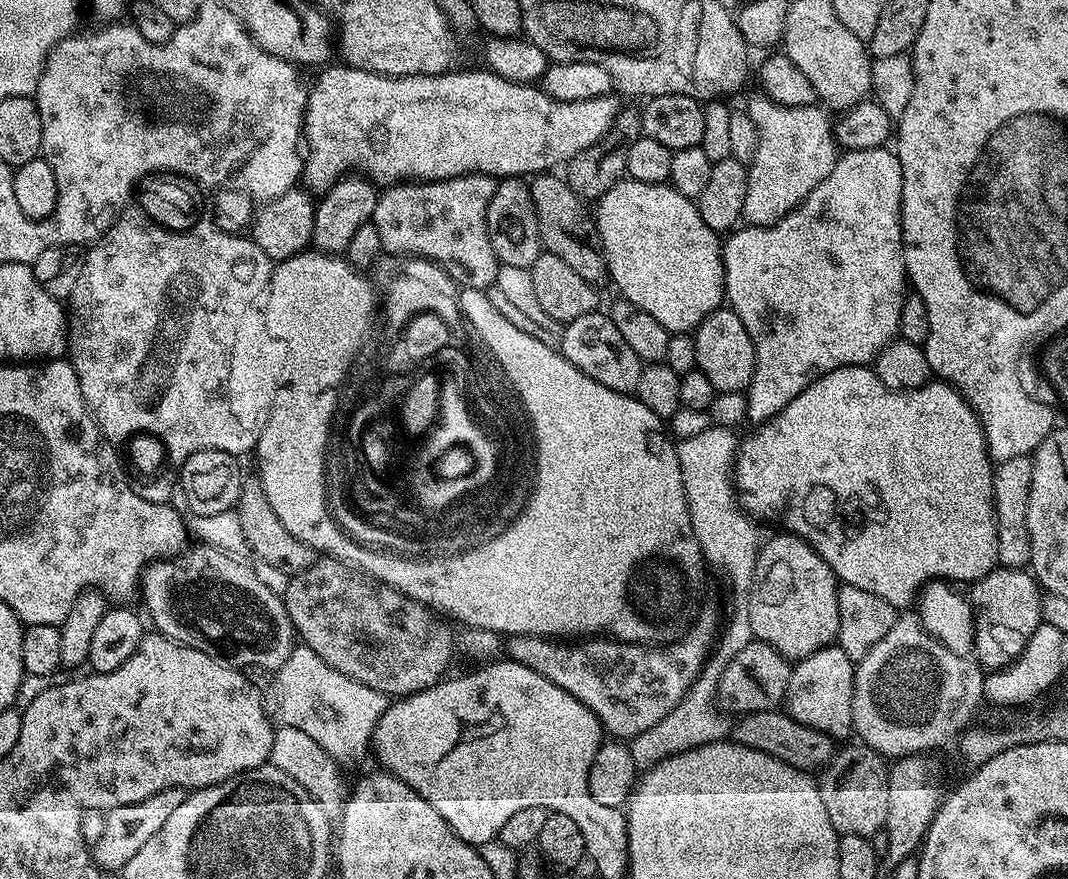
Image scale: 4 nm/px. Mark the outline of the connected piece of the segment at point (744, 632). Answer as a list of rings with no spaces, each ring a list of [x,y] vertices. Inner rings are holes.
[[[713,426],[702,430],[702,434],[698,434],[694,438],[686,438],[676,444],[678,466],[682,466],[682,482],[684,483],[686,502],[690,510],[690,524],[694,526],[694,534],[698,538],[701,550],[704,552],[705,561],[709,565],[714,564],[720,570],[721,574],[724,575],[725,582],[728,583],[729,590],[732,591],[732,613],[729,614],[728,621],[725,624],[723,621],[718,632],[718,639],[709,655],[708,663],[704,665],[699,678],[694,681],[690,690],[684,695],[682,702],[678,702],[678,706],[674,706],[674,710],[670,710],[670,714],[666,714],[666,718],[662,718],[662,722],[658,722],[656,726],[650,726],[650,730],[638,734],[630,742],[634,762],[637,769],[640,770],[651,768],[652,765],[660,763],[667,756],[673,756],[703,744],[713,744],[716,740],[723,740],[732,730],[733,717],[717,703],[716,687],[724,667],[732,661],[734,654],[738,654],[738,650],[742,650],[742,646],[746,646],[754,639],[750,630],[748,595],[752,593],[752,579],[756,573],[756,560],[760,556],[762,547],[762,535],[760,536],[759,530],[756,529],[758,527],[757,521],[740,507],[736,495],[734,483],[734,465],[738,447],[738,436],[736,435],[737,433],[733,429]]]

